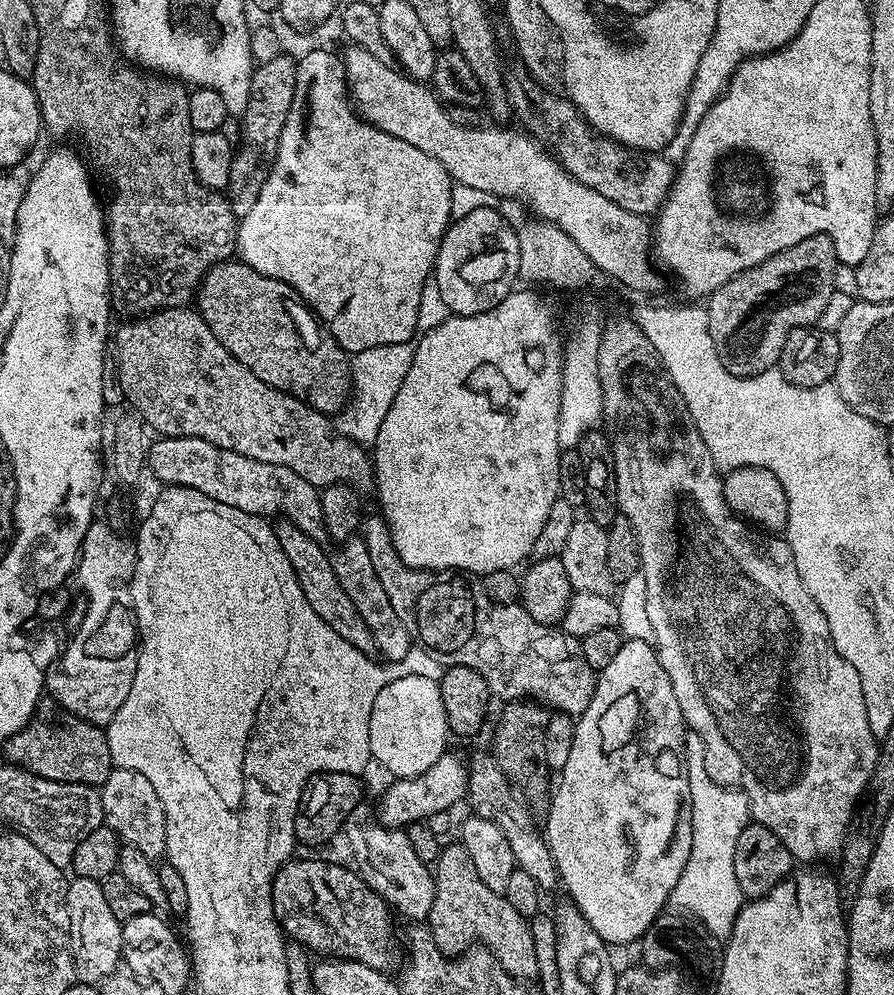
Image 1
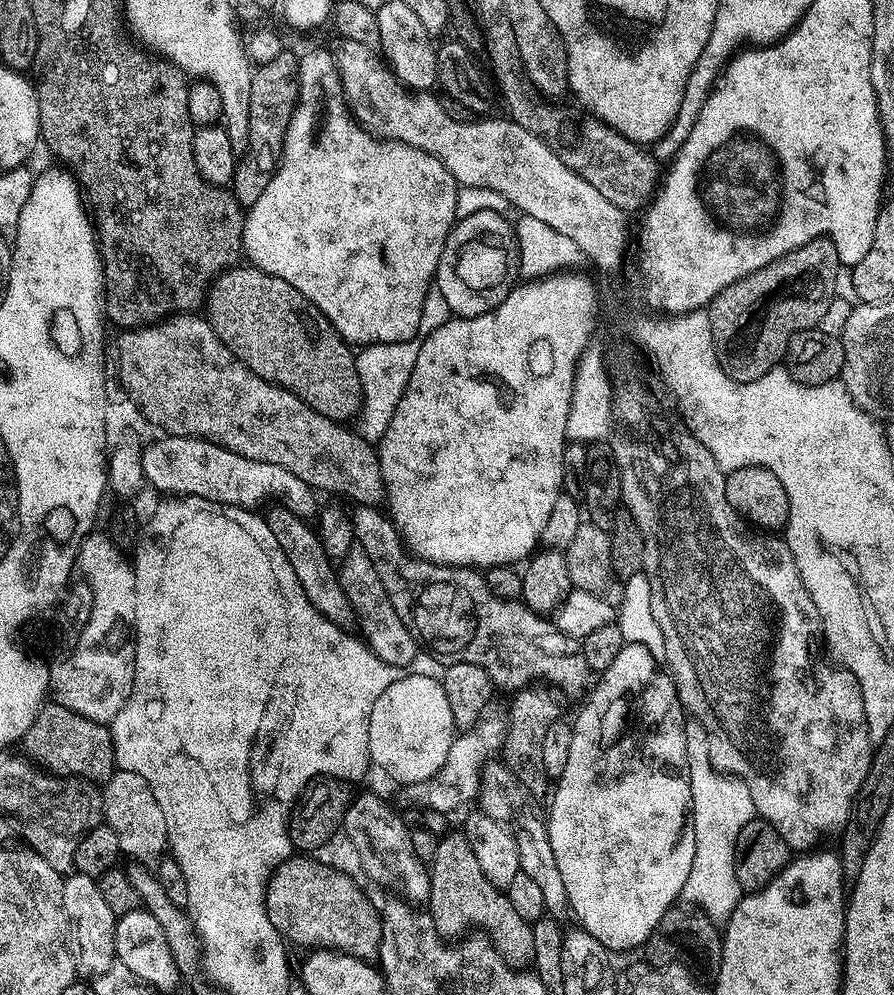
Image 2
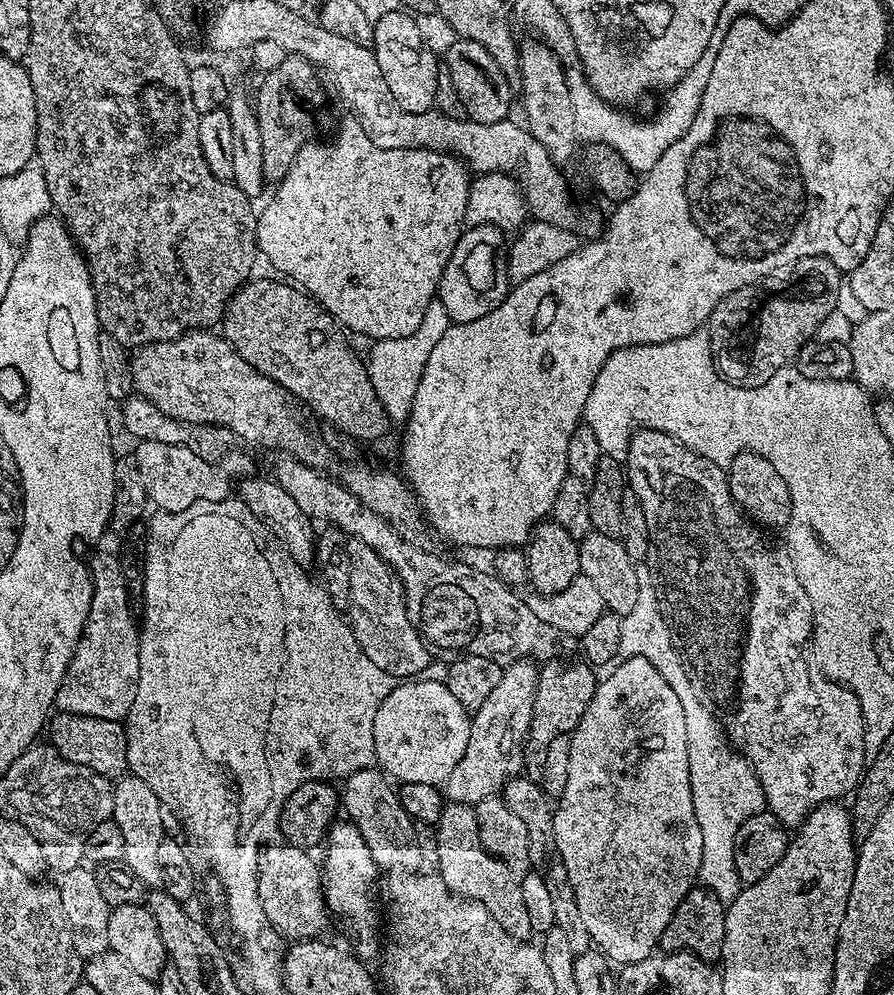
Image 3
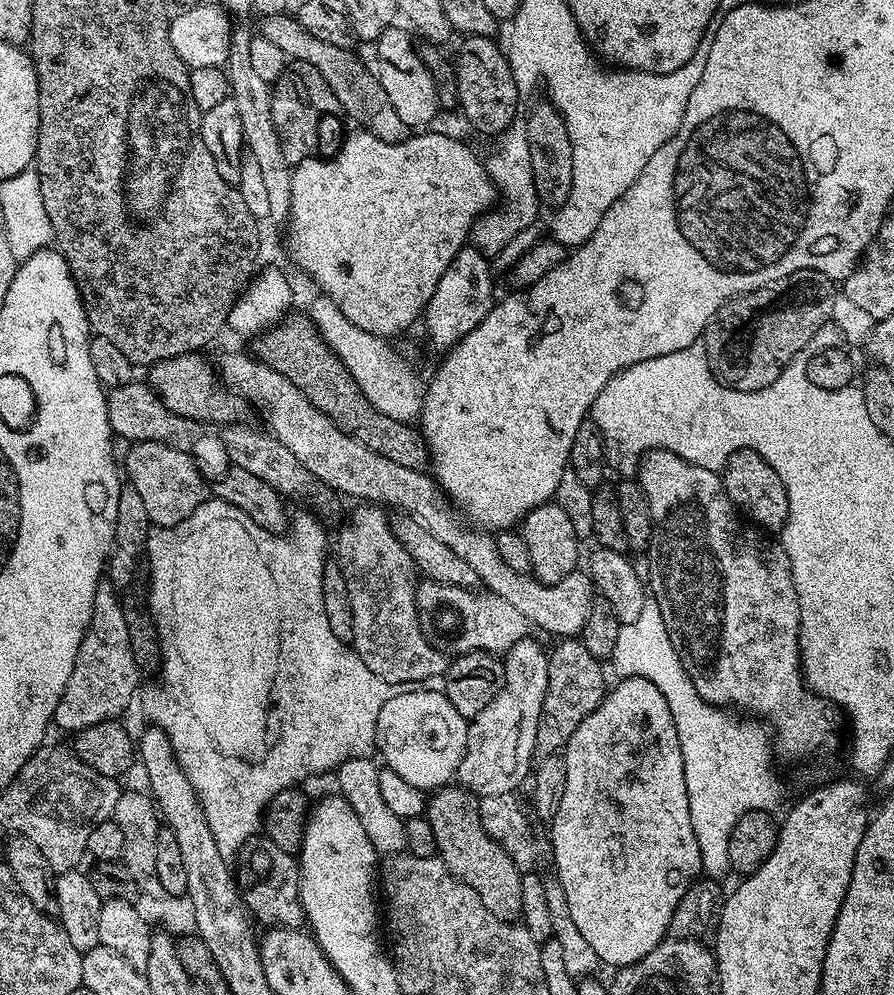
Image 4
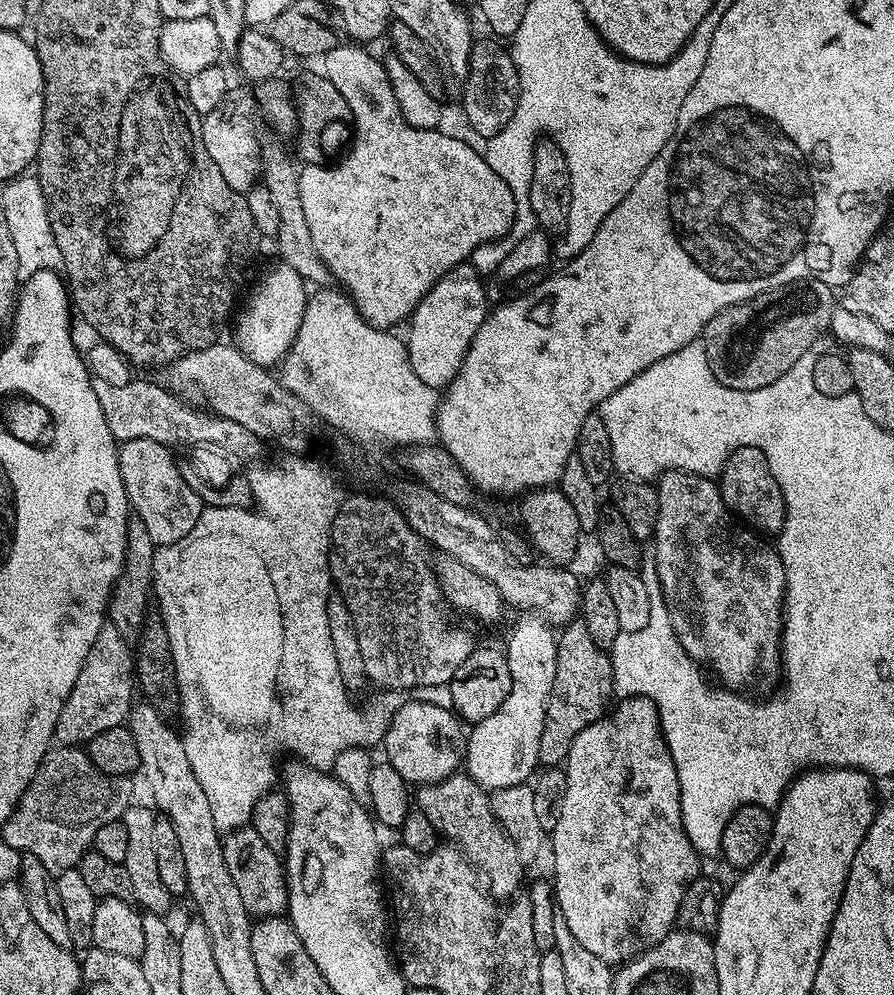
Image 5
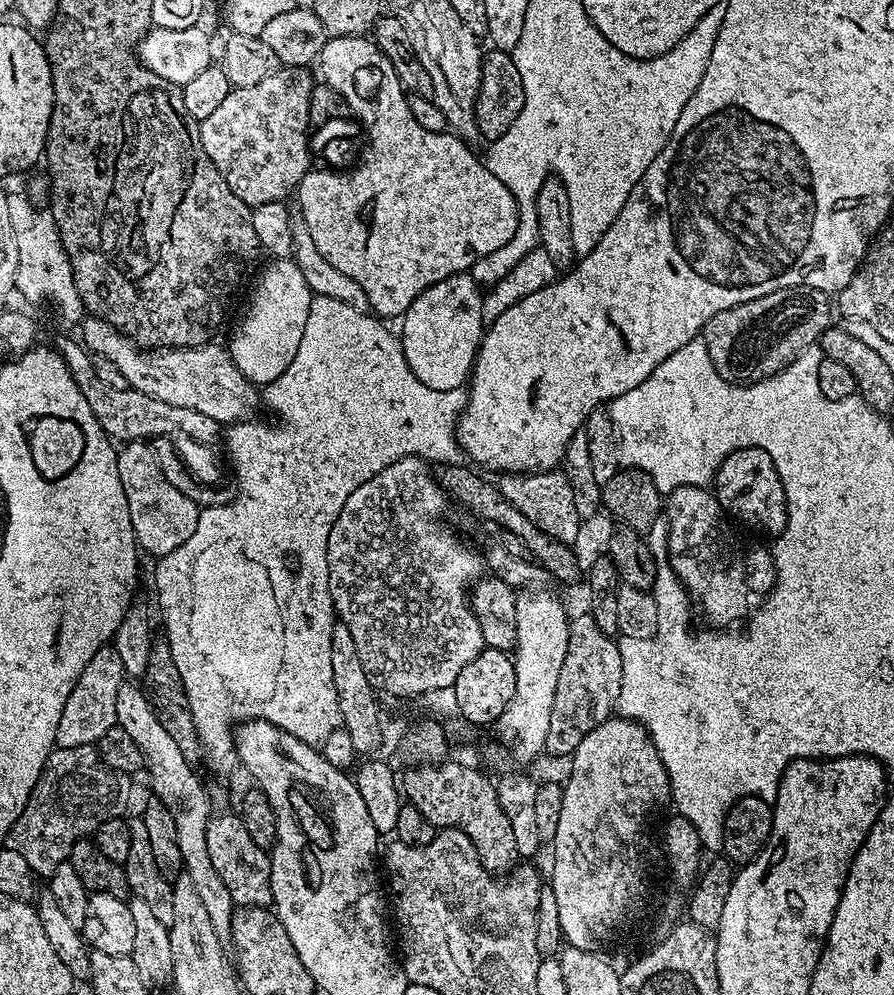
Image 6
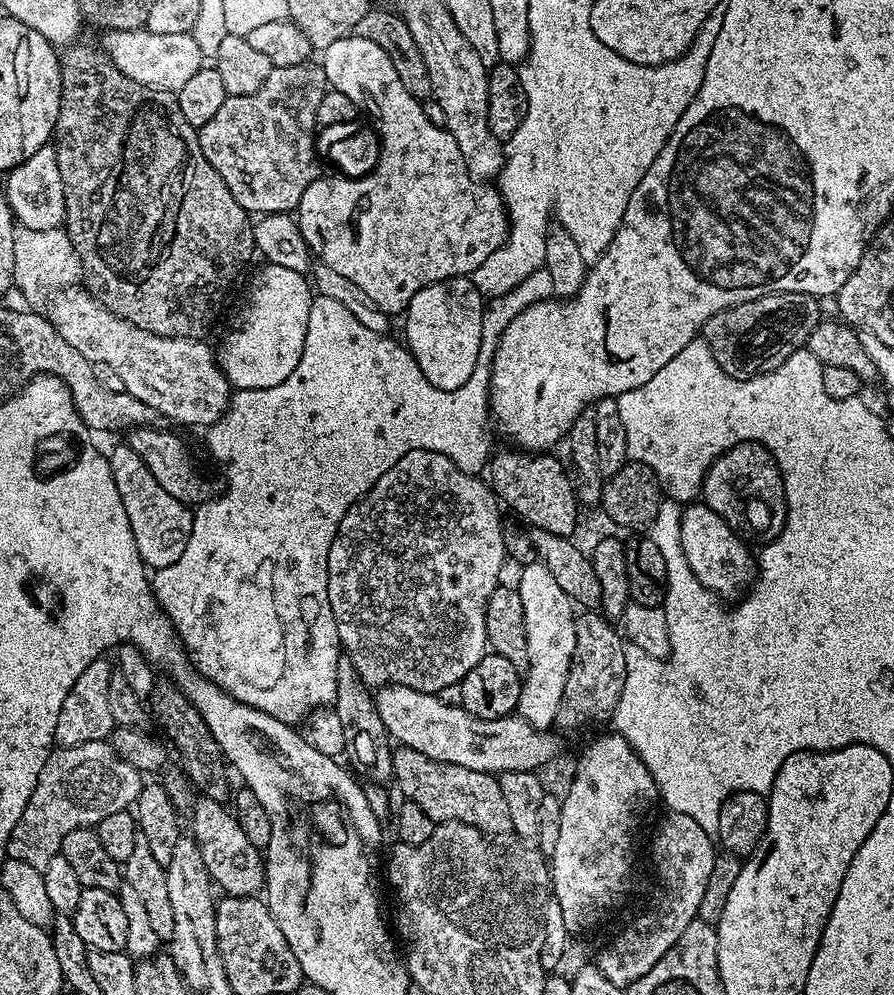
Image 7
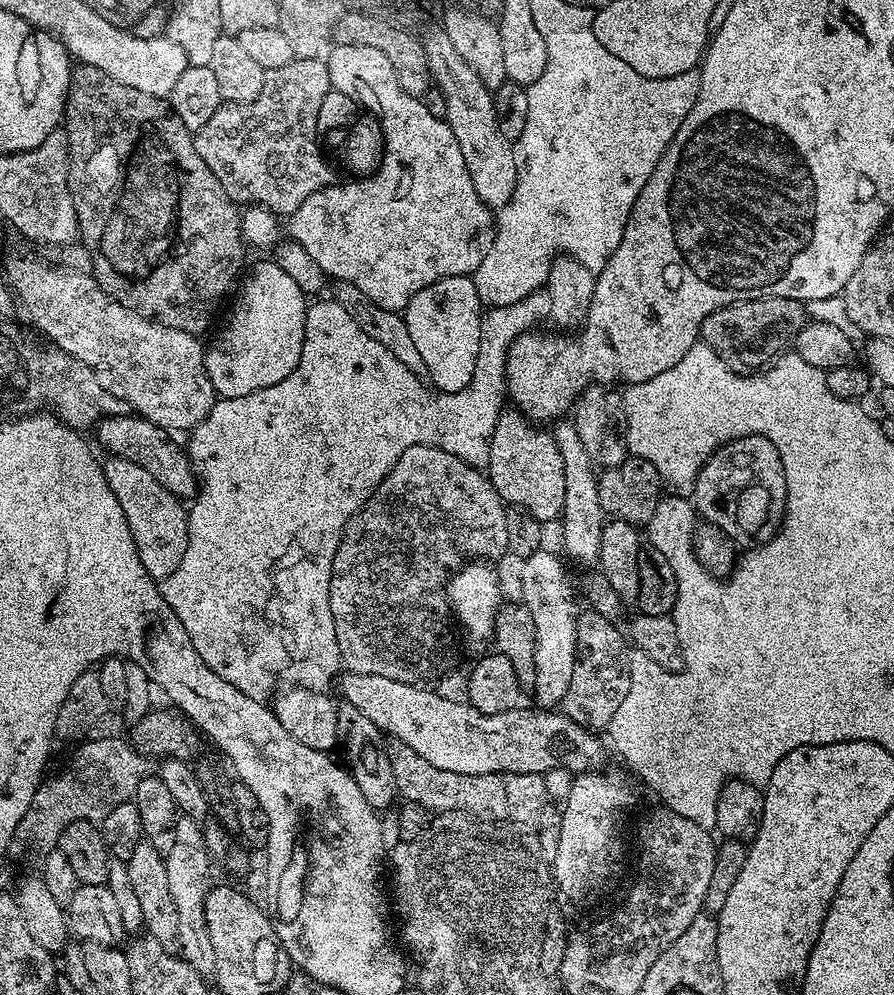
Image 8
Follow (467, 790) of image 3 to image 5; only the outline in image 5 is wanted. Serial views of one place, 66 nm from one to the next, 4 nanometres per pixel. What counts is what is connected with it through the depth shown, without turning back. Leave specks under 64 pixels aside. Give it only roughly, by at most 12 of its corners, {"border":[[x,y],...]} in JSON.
{"border":[[524,614],[506,647],[506,702],[466,736],[485,790],[527,784],[558,662],[557,633]]}

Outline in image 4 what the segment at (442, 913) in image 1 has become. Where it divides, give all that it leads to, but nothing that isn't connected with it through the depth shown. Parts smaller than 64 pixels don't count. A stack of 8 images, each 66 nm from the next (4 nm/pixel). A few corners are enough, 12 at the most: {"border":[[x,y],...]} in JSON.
{"border":[[459,786],[426,804],[440,859],[499,920],[521,919],[522,874]]}

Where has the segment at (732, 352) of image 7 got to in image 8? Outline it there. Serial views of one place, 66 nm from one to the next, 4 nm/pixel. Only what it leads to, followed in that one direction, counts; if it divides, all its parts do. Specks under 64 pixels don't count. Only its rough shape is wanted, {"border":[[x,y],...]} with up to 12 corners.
{"border":[[739,300],[700,340],[733,372],[771,365],[805,322],[801,301]]}

